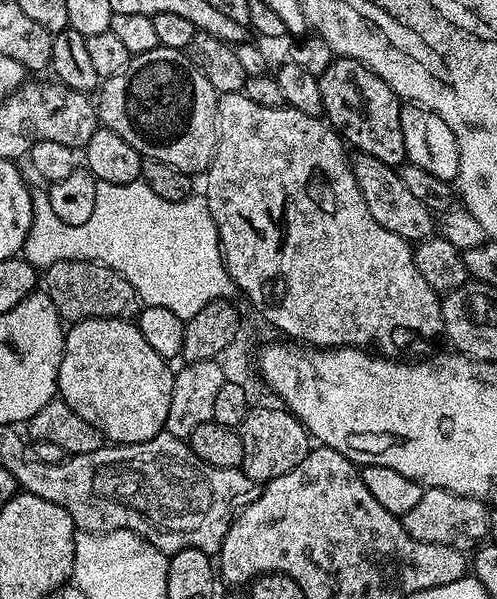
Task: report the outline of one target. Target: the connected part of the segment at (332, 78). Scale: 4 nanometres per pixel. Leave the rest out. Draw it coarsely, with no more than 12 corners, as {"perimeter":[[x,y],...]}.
{"perimeter":[[344,56],[319,77],[323,116],[356,153],[407,160],[401,101]]}

